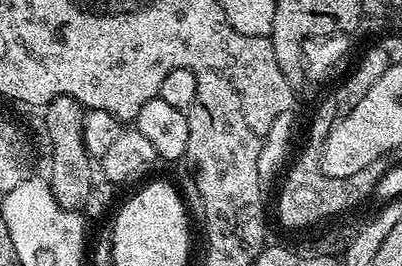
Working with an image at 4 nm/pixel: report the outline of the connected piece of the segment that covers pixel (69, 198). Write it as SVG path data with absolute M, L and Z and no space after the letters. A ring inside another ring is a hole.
M72 97L53 99L42 110L43 125L47 128L47 141L51 144L51 177L49 184L53 191L53 199L62 209L82 210L89 199L89 191L93 184L91 165L93 158L85 151L83 142L84 107Z

